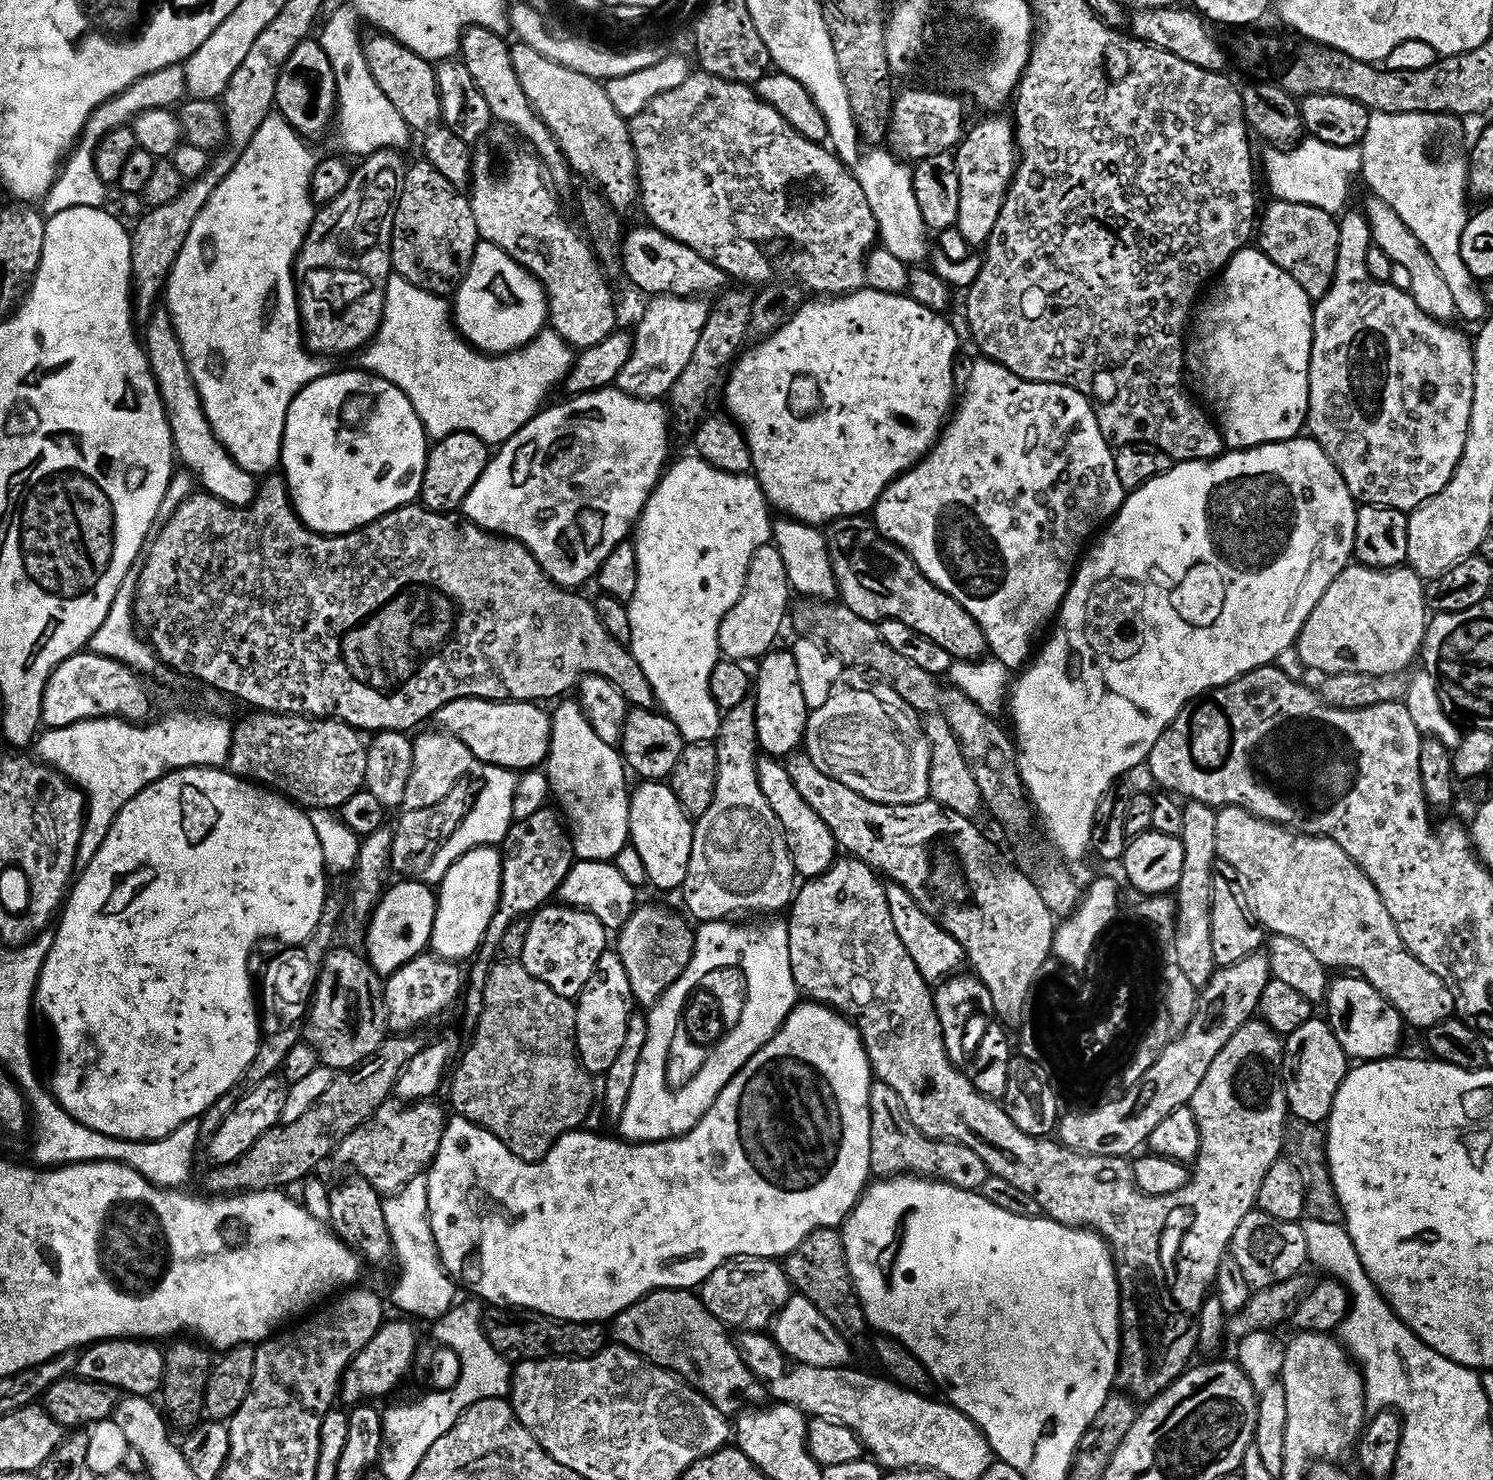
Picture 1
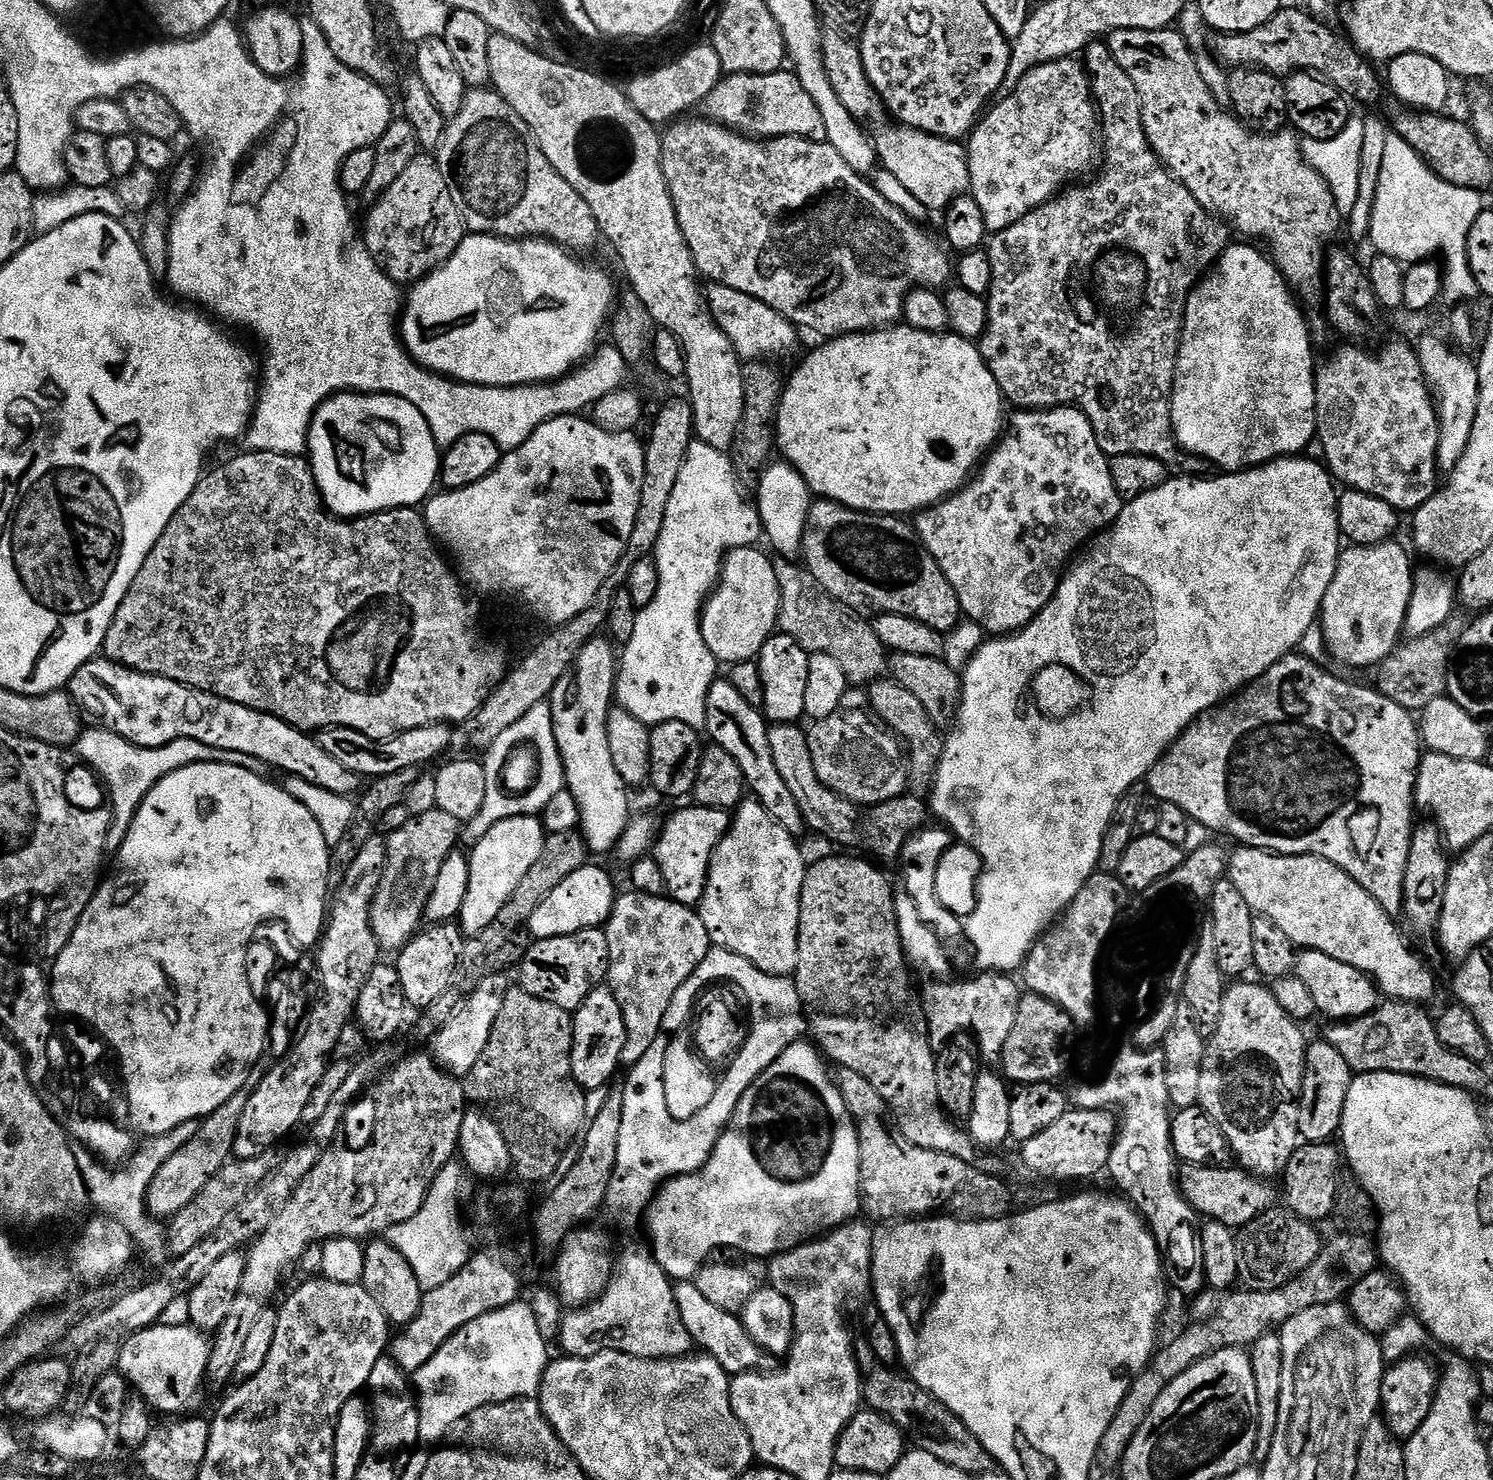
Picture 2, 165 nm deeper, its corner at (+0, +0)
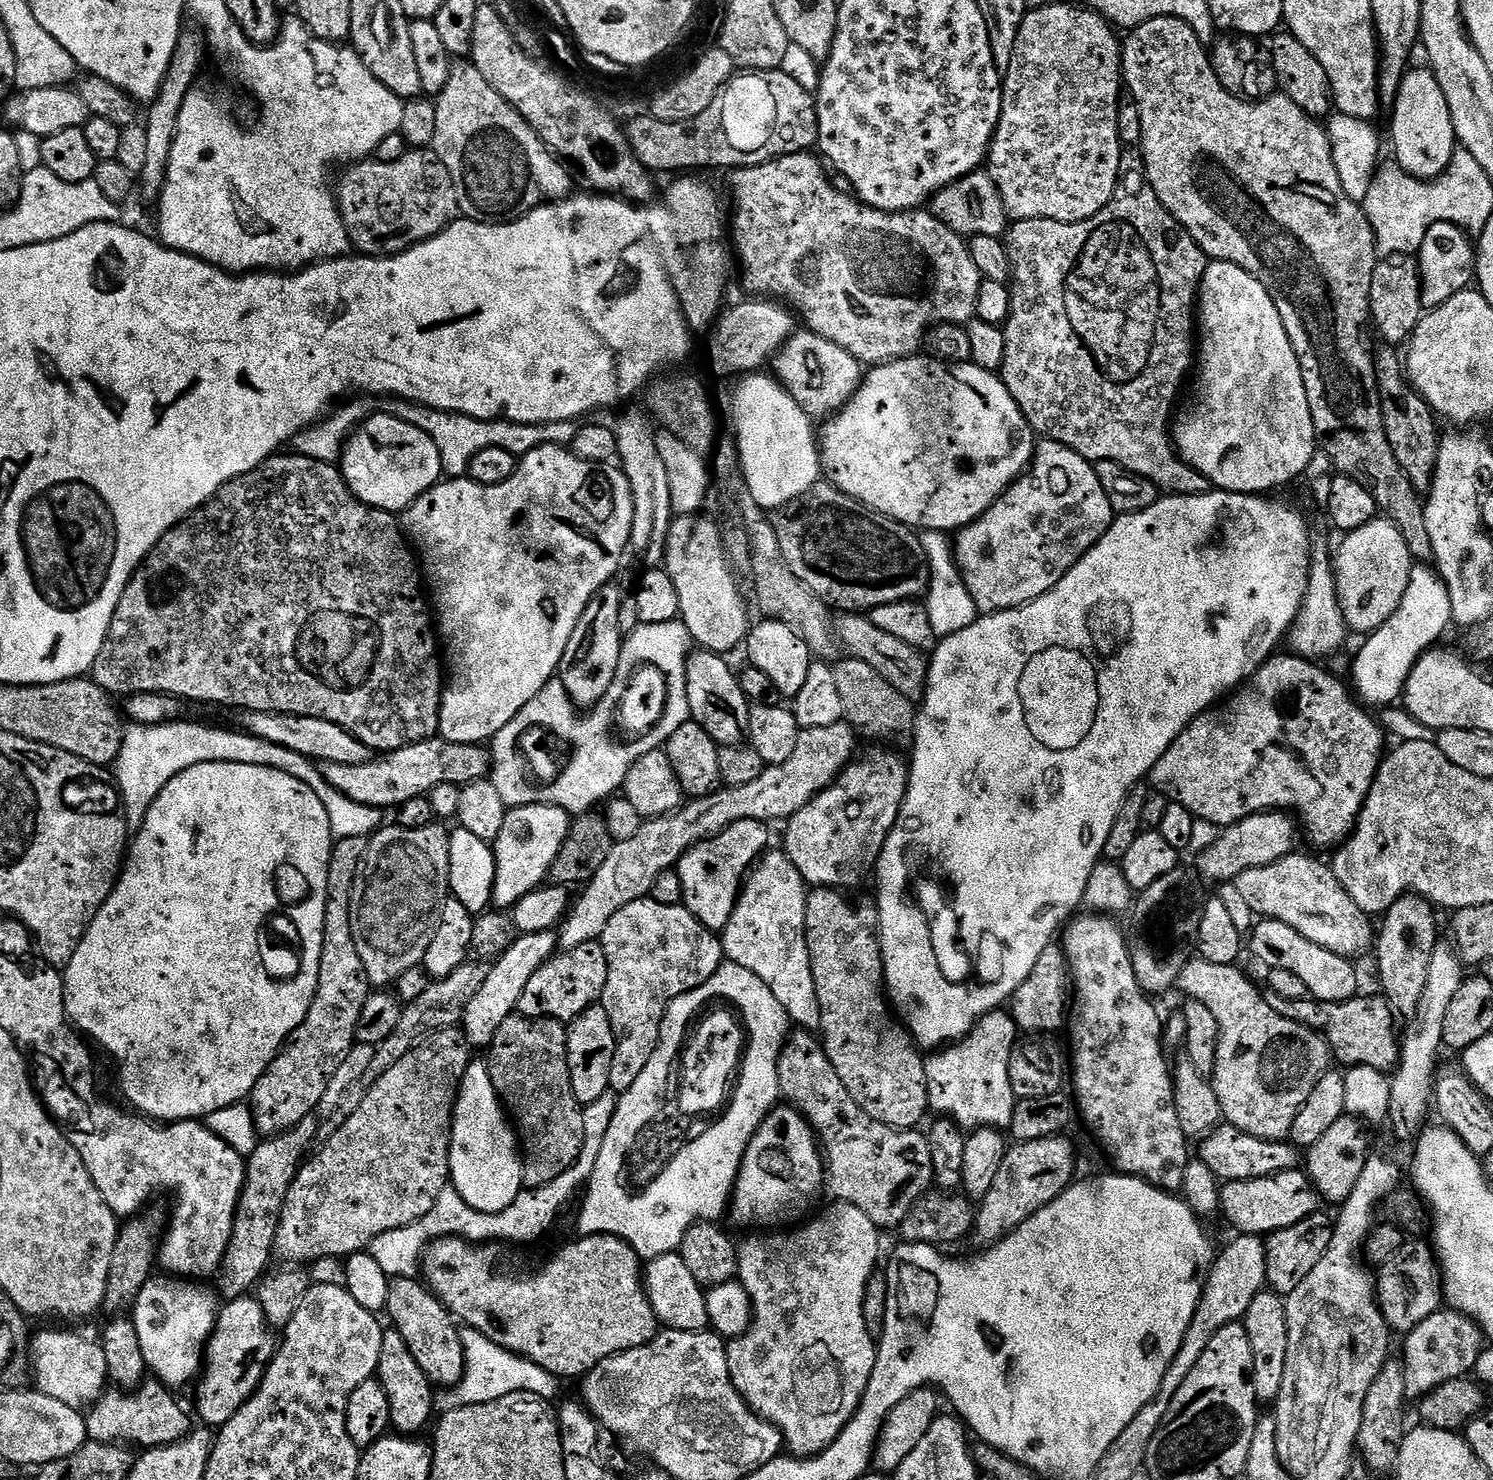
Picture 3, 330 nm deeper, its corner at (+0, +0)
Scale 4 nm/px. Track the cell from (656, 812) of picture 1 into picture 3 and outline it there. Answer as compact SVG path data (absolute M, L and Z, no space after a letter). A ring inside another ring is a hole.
M762 820L734 822L734 826L725 832L719 832L709 840L694 845L676 865L674 870L682 878L684 907L710 931L723 933L724 927L730 922L740 898L740 889L750 869L769 851L768 828L769 825Z

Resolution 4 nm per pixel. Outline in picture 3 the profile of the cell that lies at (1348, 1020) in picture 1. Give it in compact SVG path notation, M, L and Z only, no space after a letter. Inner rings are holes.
M1261 919L1252 930L1250 946L1253 954L1267 969L1287 970L1290 974L1298 974L1302 982L1306 982L1309 997L1322 1002L1346 1002L1352 1000L1360 991L1360 980L1356 977L1356 968L1347 956L1339 956L1314 942L1310 938L1302 938L1298 930L1277 920Z

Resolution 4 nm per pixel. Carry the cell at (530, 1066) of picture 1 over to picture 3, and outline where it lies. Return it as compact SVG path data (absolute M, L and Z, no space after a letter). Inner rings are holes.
M513 1014L498 1026L498 1034L494 1034L486 1052L486 1063L494 1090L514 1125L522 1149L525 1189L541 1188L554 1182L558 1174L566 1174L566 1170L574 1166L584 1145L584 1108L578 1098L574 1098L574 1086L570 1086L568 1028L559 1020L527 1020L525 1016Z

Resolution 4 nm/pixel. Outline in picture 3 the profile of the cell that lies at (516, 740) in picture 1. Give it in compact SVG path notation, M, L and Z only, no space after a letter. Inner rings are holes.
M245 711L239 727L249 736L257 736L266 742L274 742L274 746L282 746L286 750L294 750L294 754L302 754L307 760L321 764L337 764L338 766L362 766L374 759L371 748L367 748L358 738L351 736L342 726L334 726L334 722L326 722L322 718L306 718L281 712Z

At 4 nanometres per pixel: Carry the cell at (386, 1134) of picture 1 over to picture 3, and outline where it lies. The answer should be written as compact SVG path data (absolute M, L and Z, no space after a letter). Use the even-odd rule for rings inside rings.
M463 1031L440 1032L377 1078L361 1106L350 1114L338 1134L323 1141L324 1149L313 1160L311 1157L296 1175L280 1215L274 1249L277 1261L304 1266L307 1260L320 1260L323 1256L347 1258L365 1251L378 1234L410 1226L410 1222L418 1222L418 1218L434 1210L434 1202L438 1202L442 1190L450 1184L452 1115L460 1083L470 1063L468 1052L470 1048Z

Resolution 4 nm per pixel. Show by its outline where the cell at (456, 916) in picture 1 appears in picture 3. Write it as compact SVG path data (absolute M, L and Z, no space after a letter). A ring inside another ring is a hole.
M531 804L505 811L502 830L498 832L498 838L494 842L496 873L492 904L497 909L515 908L523 896L539 889L549 879L554 858L558 858L566 842L569 827L569 813L554 804Z

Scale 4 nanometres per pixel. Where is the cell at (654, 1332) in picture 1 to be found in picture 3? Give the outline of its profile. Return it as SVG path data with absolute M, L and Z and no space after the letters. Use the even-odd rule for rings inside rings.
M448 1236L445 1240L435 1240L433 1244L428 1245L428 1249L424 1251L422 1257L422 1280L426 1287L435 1294L437 1300L442 1301L447 1306L449 1312L461 1325L473 1328L480 1334L485 1335L490 1341L497 1343L498 1346L504 1347L506 1351L510 1351L516 1356L527 1357L530 1362L536 1363L548 1371L550 1375L559 1378L565 1378L565 1376L583 1378L587 1376L590 1370L594 1370L594 1366L598 1362L602 1362L607 1356L613 1356L626 1350L634 1350L638 1346L646 1346L656 1336L658 1321L648 1301L648 1293L644 1291L642 1260L625 1240L620 1240L617 1236L576 1238L573 1244L568 1244L561 1252L554 1253L537 1272L532 1273L511 1272L508 1268L496 1269L500 1264L500 1252L496 1248L499 1247L492 1242L473 1244L471 1240L459 1236Z

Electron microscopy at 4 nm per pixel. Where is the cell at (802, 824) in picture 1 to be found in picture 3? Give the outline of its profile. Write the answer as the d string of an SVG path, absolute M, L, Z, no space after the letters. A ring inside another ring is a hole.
M696 650L688 657L688 710L691 719L700 724L710 738L721 746L740 746L750 736L750 705L742 694L739 675L727 664L723 655Z

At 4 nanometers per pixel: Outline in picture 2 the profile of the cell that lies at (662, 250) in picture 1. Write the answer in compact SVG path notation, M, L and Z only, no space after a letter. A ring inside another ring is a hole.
M709 283L706 288L708 312L718 322L722 334L730 338L734 350L744 362L772 362L775 356L784 356L796 344L798 329L792 321L778 310L766 306L766 302L758 302L758 298L750 298L750 294L742 294L742 290L734 290L734 286Z

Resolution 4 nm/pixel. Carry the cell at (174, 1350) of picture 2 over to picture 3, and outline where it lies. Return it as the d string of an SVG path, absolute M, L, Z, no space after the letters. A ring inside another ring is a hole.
M251 1295L227 1301L219 1309L216 1330L206 1349L206 1367L195 1385L195 1415L198 1420L200 1415L201 1425L212 1430L220 1429L230 1422L230 1418L234 1418L234 1414L238 1414L240 1407L258 1390L268 1364L276 1355L278 1340L272 1336L275 1336L273 1329L268 1327L260 1301Z

